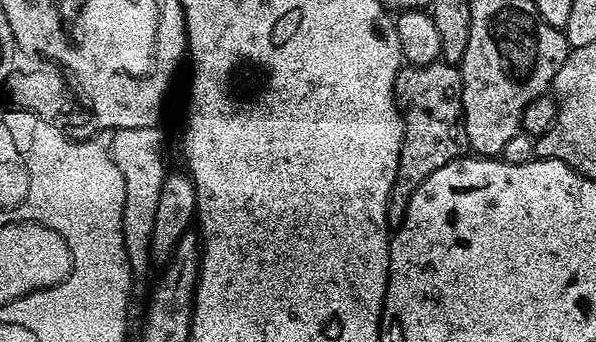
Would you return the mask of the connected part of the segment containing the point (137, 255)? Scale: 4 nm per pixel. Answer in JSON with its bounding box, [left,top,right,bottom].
[111,126,167,280]

